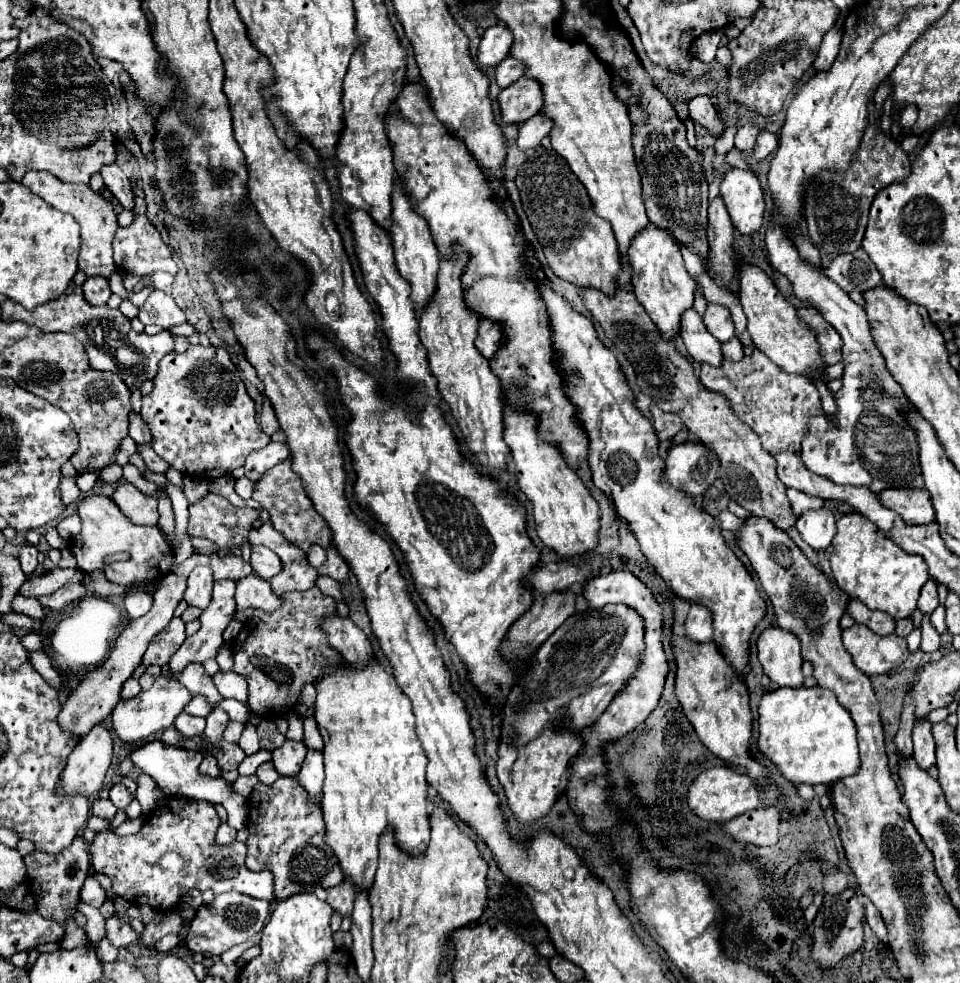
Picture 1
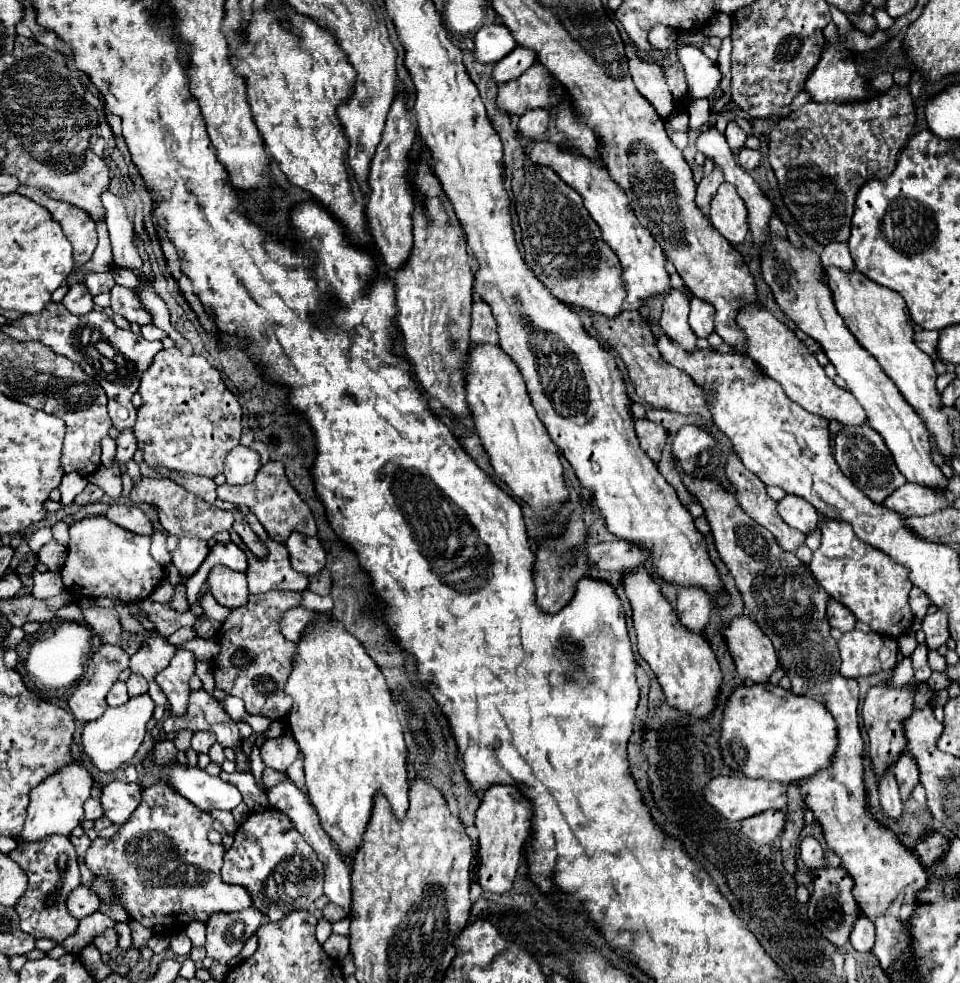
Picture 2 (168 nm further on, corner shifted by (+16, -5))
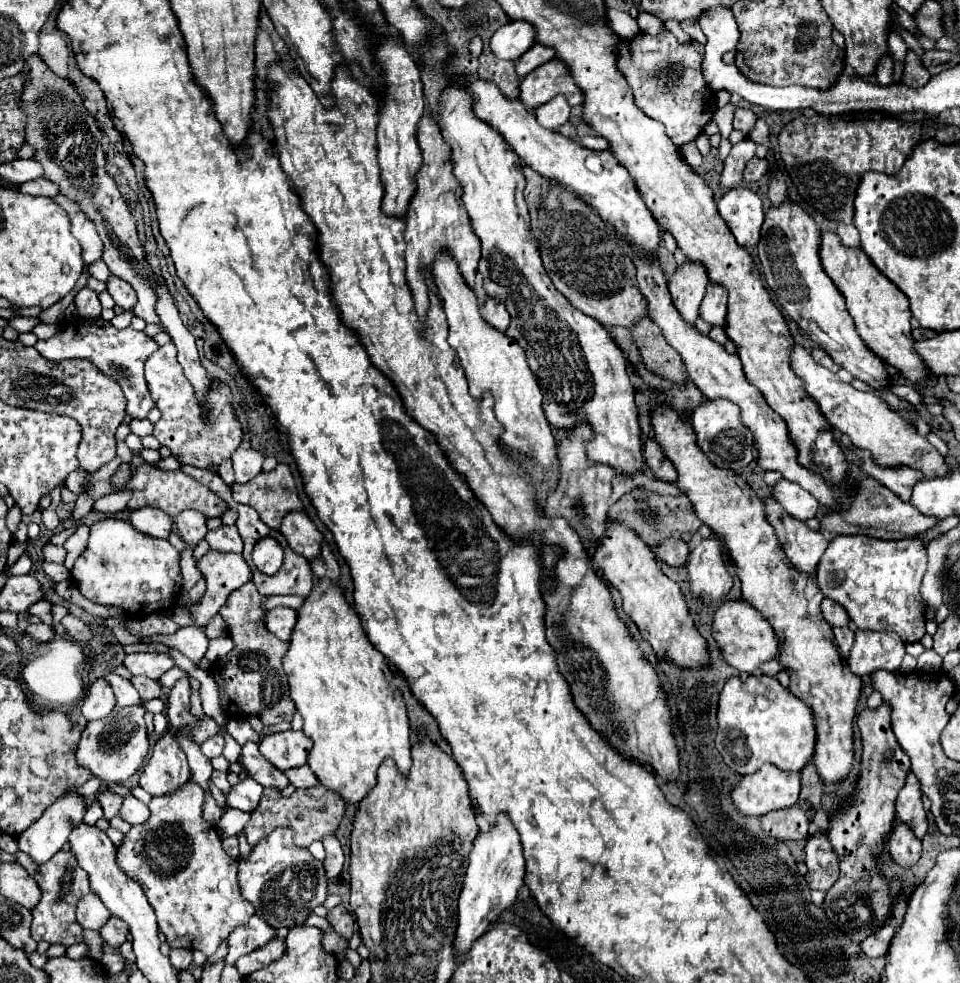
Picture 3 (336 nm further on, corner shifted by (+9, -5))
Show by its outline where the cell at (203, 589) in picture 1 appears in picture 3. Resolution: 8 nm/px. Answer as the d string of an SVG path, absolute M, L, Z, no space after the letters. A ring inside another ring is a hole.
M181 512L177 518L175 518L175 528L179 532L179 536L183 538L185 544L189 546L195 546L199 544L205 534L207 534L207 524L205 524L205 516L199 514L199 512Z

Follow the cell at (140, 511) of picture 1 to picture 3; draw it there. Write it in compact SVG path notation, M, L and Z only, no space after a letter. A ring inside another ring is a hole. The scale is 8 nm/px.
M155 508L133 510L129 514L129 522L135 530L147 536L155 536L155 538L167 538L173 530L173 520Z

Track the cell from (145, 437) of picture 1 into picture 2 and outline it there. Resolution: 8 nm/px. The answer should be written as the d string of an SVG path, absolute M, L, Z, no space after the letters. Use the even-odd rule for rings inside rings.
M46 304L46 308L38 314L26 314L18 322L10 322L2 326L2 332L16 340L40 340L56 354L66 356L72 362L78 362L88 376L92 376L108 396L108 414L112 424L118 430L132 428L136 422L136 408L132 406L132 396L140 386L140 378L144 370L152 364L152 358L162 350L162 342L148 342L142 334L134 334L132 330L116 328L110 316L102 312L90 312L82 316L70 314L62 304Z

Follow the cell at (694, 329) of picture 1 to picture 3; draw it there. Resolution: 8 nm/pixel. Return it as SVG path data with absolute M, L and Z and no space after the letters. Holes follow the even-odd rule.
M691 262L679 266L669 278L669 292L673 304L687 324L695 324L695 320L699 318L699 306L705 296L707 284L709 280L703 272L703 266Z

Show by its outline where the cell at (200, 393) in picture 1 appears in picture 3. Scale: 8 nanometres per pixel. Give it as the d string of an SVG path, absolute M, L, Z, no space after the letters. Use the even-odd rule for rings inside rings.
M173 342L161 346L145 362L145 380L149 384L149 392L155 400L155 406L161 410L161 420L155 424L153 436L161 442L161 446L167 446L171 450L179 464L189 464L201 470L217 472L219 464L223 460L229 460L243 440L243 428L233 408L231 388L225 382L215 380L209 384L205 400L199 402L191 382L187 380L181 364L177 362ZM201 404L207 408L207 420L203 418Z

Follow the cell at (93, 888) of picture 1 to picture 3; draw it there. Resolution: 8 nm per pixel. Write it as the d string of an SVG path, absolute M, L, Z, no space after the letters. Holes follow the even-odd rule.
M93 892L85 894L83 900L77 902L77 922L83 928L89 930L99 930L107 920L109 920L109 910L105 908L105 904L99 900L99 896L95 896Z

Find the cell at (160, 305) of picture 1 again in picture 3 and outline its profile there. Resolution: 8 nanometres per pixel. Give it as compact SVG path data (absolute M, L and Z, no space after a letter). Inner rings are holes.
M111 276L107 280L107 292L111 294L111 298L115 300L117 306L121 306L127 312L133 312L133 308L137 304L137 296L135 296L135 290L125 280Z

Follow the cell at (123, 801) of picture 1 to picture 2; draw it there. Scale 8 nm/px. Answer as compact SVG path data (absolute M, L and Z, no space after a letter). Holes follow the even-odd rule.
M108 782L102 788L102 806L104 806L104 816L112 820L114 824L124 824L132 812L140 804L140 784L130 784L130 782Z

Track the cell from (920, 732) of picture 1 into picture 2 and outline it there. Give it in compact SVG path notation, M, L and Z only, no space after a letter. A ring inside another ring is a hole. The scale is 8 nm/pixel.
M904 752L900 756L900 760L894 764L894 776L896 776L900 796L902 796L902 802L904 802L904 800L910 798L914 786L918 784L918 768L916 768L914 758L908 752Z

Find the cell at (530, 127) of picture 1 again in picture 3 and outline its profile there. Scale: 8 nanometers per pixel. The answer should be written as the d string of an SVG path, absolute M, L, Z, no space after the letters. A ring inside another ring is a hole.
M555 96L553 100L549 100L547 104L539 106L535 110L535 116L537 116L537 122L547 128L547 130L555 130L559 126L563 126L567 120L569 120L569 104L565 100L565 96Z

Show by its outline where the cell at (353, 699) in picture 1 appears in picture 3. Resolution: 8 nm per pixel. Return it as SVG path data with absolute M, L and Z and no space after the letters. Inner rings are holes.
M317 580L311 596L297 610L297 624L291 634L289 652L283 658L285 674L289 676L291 700L297 712L303 716L303 734L313 740L313 750L307 756L307 766L317 780L339 794L347 806L357 806L377 782L377 768L383 760L391 758L397 764L399 774L407 776L411 768L411 742L409 742L409 718L401 692L391 684L391 670L385 656L367 640L361 620L347 604L341 588L329 580Z

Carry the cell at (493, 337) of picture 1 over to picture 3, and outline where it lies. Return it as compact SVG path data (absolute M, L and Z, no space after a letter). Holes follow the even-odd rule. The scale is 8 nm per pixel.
M489 298L489 300L483 302L483 306L479 310L481 310L483 320L487 324L491 324L495 330L499 330L499 332L507 330L507 326L509 326L509 312L507 312L503 302L497 302L497 300Z

